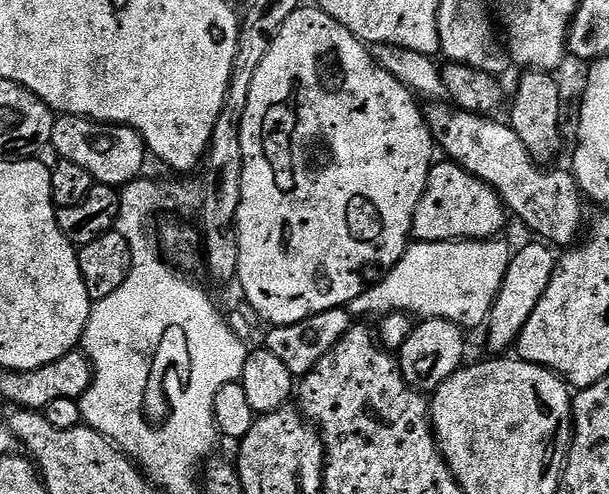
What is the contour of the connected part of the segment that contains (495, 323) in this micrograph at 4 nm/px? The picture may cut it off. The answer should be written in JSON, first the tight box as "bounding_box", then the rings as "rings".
{"bounding_box":[485,244,556,355],"rings":[[[546,244],[523,245],[516,248],[511,255],[511,262],[505,271],[505,279],[501,283],[501,291],[493,303],[491,313],[485,322],[487,329],[487,345],[492,354],[503,355],[507,349],[518,342],[525,323],[529,323],[529,315],[533,315],[533,307],[541,303],[541,295],[545,295],[545,287],[549,287],[549,279],[555,270],[556,254]]]}

